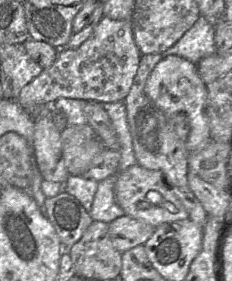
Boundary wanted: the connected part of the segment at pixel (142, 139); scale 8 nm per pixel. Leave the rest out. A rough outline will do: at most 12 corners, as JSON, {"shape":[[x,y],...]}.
{"shape":[[162,53],[141,55],[124,99],[137,163],[163,173],[187,210],[207,213],[187,179],[190,131],[145,93]]}

